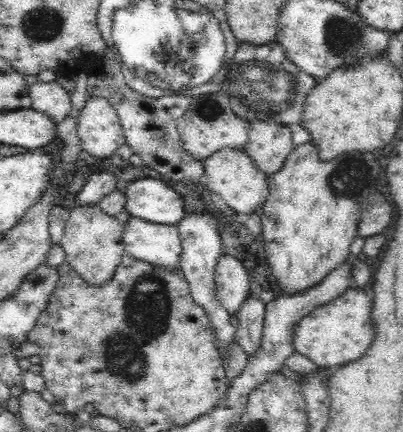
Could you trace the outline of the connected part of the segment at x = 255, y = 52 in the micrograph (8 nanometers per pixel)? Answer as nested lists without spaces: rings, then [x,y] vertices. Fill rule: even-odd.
[[[277,41],[267,45],[240,44],[225,73],[221,91],[229,98],[236,116],[247,122],[270,120],[286,126],[299,124],[308,93],[319,81],[296,68]]]

